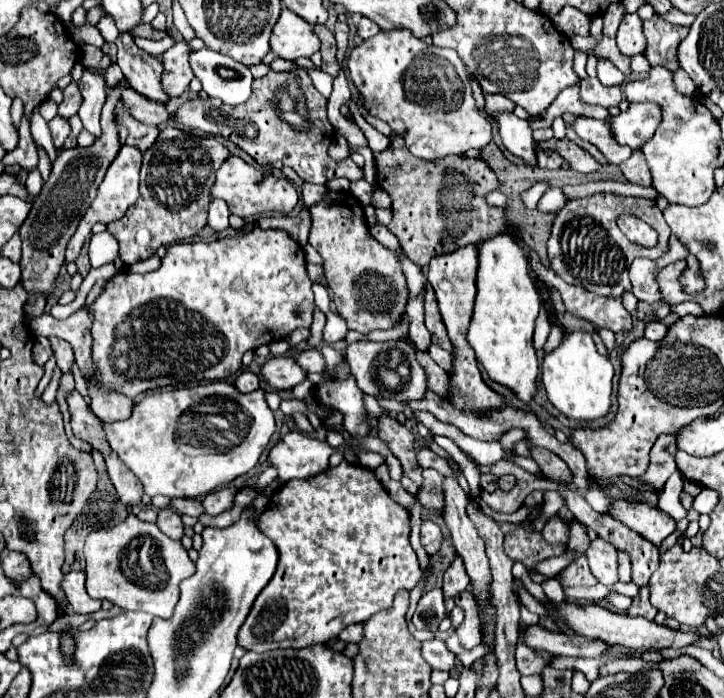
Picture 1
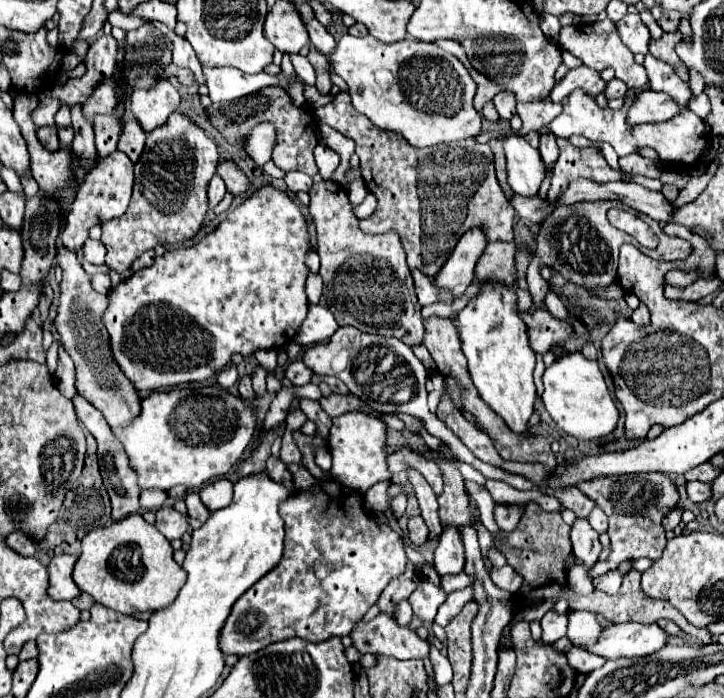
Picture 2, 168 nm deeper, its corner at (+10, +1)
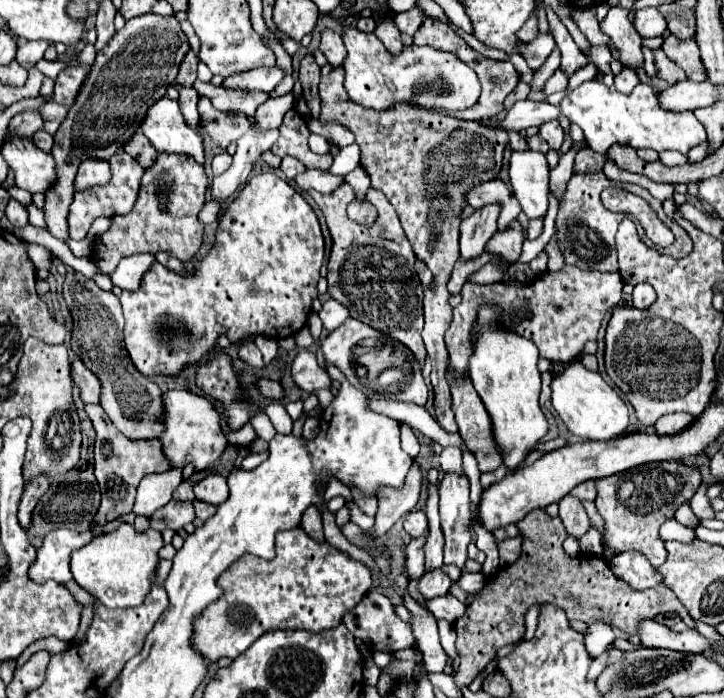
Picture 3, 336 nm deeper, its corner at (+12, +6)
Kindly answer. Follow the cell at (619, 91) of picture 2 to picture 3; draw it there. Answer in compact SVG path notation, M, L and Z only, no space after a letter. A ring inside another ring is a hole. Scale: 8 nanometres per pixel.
M624 68L624 70L614 78L614 86L616 86L616 90L622 92L622 94L630 94L630 92L634 90L634 86L638 86L638 84L640 84L640 80L638 80L636 72L632 72L632 70L628 70L628 68Z

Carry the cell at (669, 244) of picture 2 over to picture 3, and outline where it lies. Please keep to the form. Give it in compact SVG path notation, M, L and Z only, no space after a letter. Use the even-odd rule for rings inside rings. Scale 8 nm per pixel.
M596 172L596 174L574 174L568 182L568 190L564 194L564 202L560 206L560 212L558 212L558 218L556 218L556 228L558 228L558 246L566 258L566 264L574 264L582 270L600 270L600 272L616 272L618 270L618 260L616 260L616 246L614 246L614 234L618 230L618 224L622 220L622 214L614 214L610 210L604 208L602 200L600 200L600 194L604 188L608 186L620 186L628 192L636 192L640 198L646 198L660 220L668 220L670 222L670 228L676 236L674 244L668 246L668 248L658 248L660 254L666 254L666 256L672 256L672 258L684 258L692 252L692 240L688 238L688 234L676 224L672 222L664 210L662 210L662 202L652 198L652 194L638 186L638 184L626 184L626 182L614 182L610 178L606 178L604 172Z

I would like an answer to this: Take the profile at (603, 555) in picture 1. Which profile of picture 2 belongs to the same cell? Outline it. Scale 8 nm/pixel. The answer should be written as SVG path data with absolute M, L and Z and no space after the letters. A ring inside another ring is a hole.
M576 519L576 523L570 529L570 541L572 541L572 551L578 563L586 567L592 567L598 563L602 545L598 541L598 533L590 527L586 519Z

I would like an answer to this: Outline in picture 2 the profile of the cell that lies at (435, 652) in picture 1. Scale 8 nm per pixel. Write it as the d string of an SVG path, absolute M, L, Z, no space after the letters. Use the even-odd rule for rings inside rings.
M378 615L352 631L352 643L360 653L380 653L394 659L428 659L430 641L420 639L416 631L400 627L392 617Z

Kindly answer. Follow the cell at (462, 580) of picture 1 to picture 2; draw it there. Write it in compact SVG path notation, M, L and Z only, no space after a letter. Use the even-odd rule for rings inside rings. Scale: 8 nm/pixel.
M446 527L434 551L434 569L440 577L454 575L464 569L464 547L456 527Z

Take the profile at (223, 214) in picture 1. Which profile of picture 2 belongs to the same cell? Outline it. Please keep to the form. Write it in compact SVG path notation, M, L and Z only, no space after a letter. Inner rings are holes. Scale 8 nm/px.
M214 175L210 181L210 187L208 187L208 207L214 209L220 203L220 199L224 197L224 193L226 193L224 181L218 175Z

